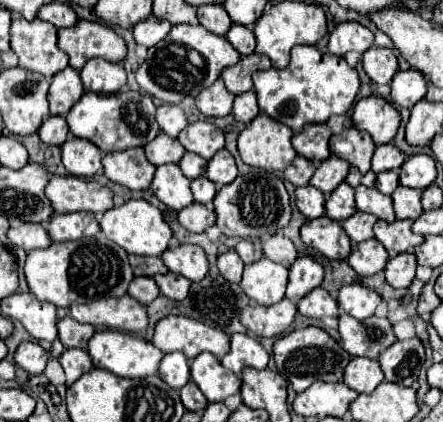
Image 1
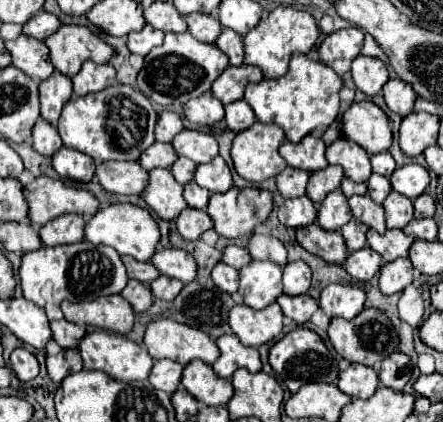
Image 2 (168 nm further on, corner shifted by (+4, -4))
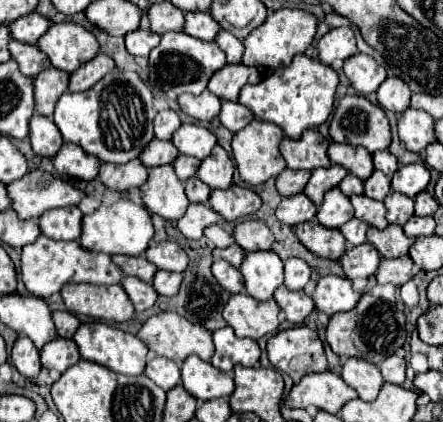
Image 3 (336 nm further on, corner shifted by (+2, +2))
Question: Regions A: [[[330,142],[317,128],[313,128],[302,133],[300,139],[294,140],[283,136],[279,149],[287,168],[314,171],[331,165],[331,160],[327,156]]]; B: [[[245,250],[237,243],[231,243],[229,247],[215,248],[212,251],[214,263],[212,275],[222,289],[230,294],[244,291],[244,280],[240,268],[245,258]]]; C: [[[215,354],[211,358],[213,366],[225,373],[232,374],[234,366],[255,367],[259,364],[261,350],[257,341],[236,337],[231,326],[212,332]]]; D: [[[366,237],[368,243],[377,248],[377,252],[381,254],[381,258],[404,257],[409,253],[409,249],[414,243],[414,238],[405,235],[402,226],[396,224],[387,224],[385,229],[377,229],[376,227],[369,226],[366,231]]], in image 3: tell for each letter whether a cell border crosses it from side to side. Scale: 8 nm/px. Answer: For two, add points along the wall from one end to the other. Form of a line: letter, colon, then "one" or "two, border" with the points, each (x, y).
A: one
B: two, border (214, 260), (224, 259), (239, 268)
C: one
D: one

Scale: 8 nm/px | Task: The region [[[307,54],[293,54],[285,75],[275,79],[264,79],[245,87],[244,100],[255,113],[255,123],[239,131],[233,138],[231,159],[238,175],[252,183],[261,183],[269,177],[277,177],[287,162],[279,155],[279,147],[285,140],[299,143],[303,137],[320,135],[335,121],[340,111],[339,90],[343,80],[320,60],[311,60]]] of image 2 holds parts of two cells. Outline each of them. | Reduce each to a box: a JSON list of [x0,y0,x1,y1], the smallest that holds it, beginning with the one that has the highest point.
[[244,54,343,143],[230,120,288,185]]

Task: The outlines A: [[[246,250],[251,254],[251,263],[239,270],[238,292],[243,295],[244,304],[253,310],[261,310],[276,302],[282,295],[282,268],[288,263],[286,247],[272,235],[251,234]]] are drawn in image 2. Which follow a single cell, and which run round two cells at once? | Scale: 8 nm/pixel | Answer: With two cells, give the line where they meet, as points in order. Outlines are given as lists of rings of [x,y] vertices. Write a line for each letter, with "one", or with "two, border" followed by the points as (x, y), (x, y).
A: two, border (252, 259), (266, 258), (274, 261), (281, 268)

